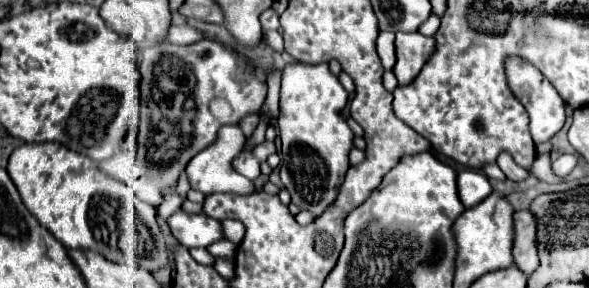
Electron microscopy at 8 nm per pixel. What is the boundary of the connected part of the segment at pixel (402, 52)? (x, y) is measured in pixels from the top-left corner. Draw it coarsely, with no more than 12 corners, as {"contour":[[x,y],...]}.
{"contour":[[397,34],[399,86],[417,78],[435,40],[429,36]]}

